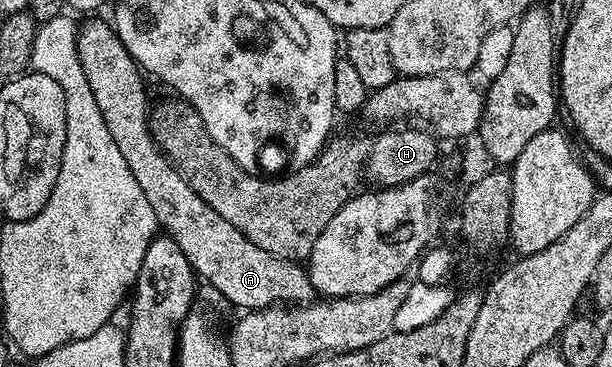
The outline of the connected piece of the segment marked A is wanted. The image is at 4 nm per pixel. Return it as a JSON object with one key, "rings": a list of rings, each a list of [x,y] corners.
{"rings":[[[88,17],[85,23],[79,24],[76,32],[76,48],[78,49],[78,61],[82,65],[82,73],[86,73],[86,81],[90,81],[90,93],[94,93],[94,102],[98,104],[98,109],[102,112],[102,121],[106,121],[106,129],[110,129],[110,137],[114,137],[114,145],[118,145],[118,149],[122,153],[122,158],[126,160],[126,165],[130,165],[130,173],[134,173],[134,181],[138,181],[138,186],[142,188],[142,193],[146,193],[146,201],[150,201],[150,209],[154,209],[154,217],[157,224],[162,228],[163,234],[168,235],[178,243],[182,253],[186,255],[186,259],[192,266],[192,270],[199,276],[205,284],[213,286],[221,293],[224,301],[232,302],[234,306],[240,307],[244,311],[260,311],[263,307],[275,307],[280,305],[303,305],[313,302],[314,288],[311,281],[308,280],[307,270],[299,262],[291,259],[279,259],[274,257],[274,253],[266,253],[266,249],[258,249],[258,245],[254,245],[254,241],[250,241],[242,233],[238,233],[238,229],[234,229],[234,225],[230,225],[230,221],[225,221],[222,217],[218,217],[218,213],[214,213],[214,209],[210,209],[210,205],[206,205],[206,201],[202,201],[202,197],[198,197],[198,193],[194,193],[194,189],[190,189],[190,185],[186,185],[186,181],[182,177],[182,173],[178,173],[178,169],[172,167],[172,162],[160,150],[160,144],[157,136],[148,128],[148,93],[144,89],[145,76],[142,69],[134,61],[134,57],[130,57],[130,53],[126,49],[126,45],[122,45],[122,41],[116,35],[115,26],[111,22],[96,19],[100,17]]]}

